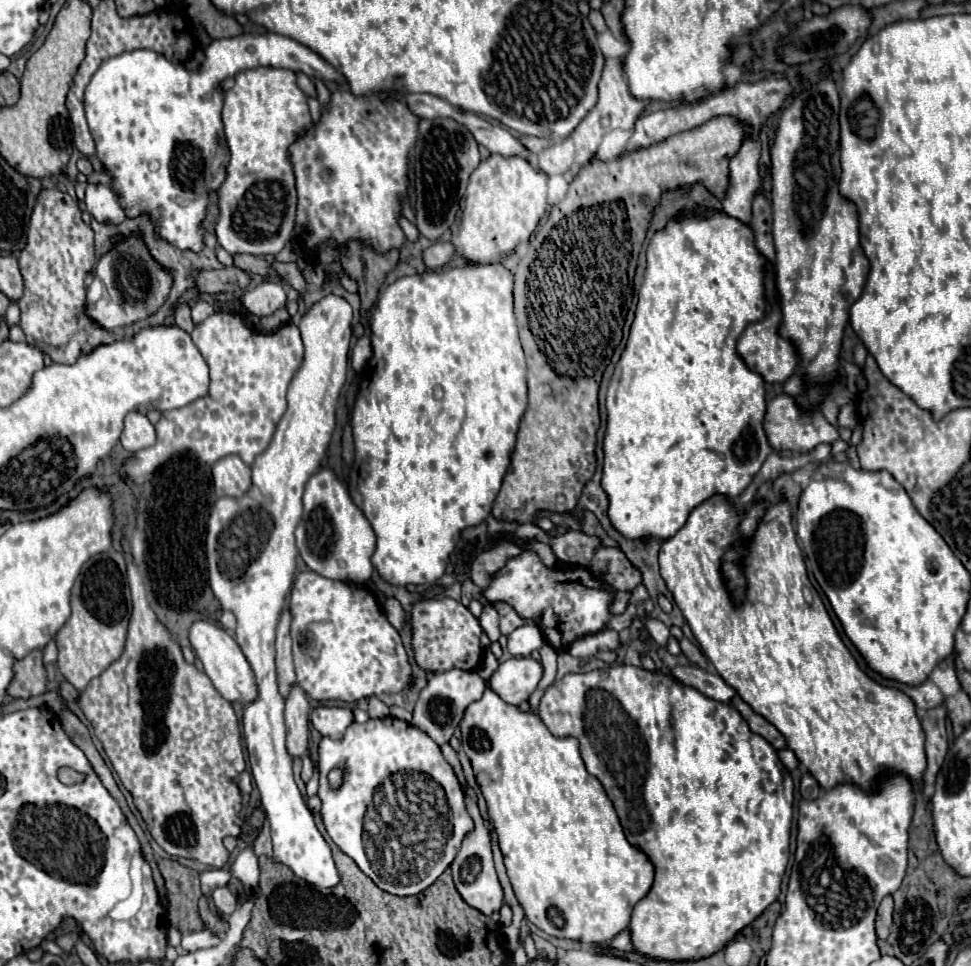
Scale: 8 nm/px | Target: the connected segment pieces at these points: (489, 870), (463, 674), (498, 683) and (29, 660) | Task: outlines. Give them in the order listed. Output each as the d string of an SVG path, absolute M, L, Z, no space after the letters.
M468 799L466 805L468 805L468 813L472 815L474 823L476 823L476 829L472 833L468 833L460 845L460 851L458 855L454 857L450 869L452 869L452 879L454 879L454 885L456 885L456 891L460 893L460 897L474 909L478 909L480 913L484 915L492 915L496 911L500 911L502 907L502 899L504 899L504 891L498 883L498 877L496 877L496 869L494 869L494 861L492 861L492 849L490 849L490 833L484 825L484 819L478 811L478 805L476 801Z
M450 669L446 673L436 673L428 679L428 685L420 691L420 697L414 705L414 717L412 725L424 731L432 741L438 745L444 745L450 741L454 731L460 727L460 721L464 717L464 711L470 703L478 701L484 693L484 679L476 671L460 671Z
M512 657L498 665L486 681L504 703L520 705L526 701L542 679L542 665L532 657Z
M34 649L24 659L14 661L14 679L6 693L12 697L30 699L46 691L46 669L42 663L42 651Z

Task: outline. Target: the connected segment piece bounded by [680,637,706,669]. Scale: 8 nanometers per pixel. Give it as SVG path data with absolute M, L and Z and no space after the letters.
M682 637L682 639L680 639L680 649L682 649L682 653L684 653L692 663L696 663L696 665L702 667L702 669L706 669L706 659L704 659L704 655L700 653L700 649L698 649L692 641L688 641L686 637Z

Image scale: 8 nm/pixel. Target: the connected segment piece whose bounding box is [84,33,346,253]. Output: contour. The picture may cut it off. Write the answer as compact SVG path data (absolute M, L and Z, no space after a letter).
M276 33L216 39L204 49L204 61L194 71L188 71L180 63L172 63L164 55L150 49L126 51L102 61L84 91L84 107L88 127L96 143L96 157L112 175L110 189L118 197L126 217L134 219L140 215L148 215L154 223L156 239L164 239L178 249L190 249L194 253L204 249L202 223L206 217L208 193L220 189L226 179L226 167L230 161L230 151L224 139L224 127L220 119L224 99L222 81L226 77L234 77L238 71L262 65L302 71L308 77L320 79L324 83L346 83L346 77L342 77L340 71L336 71L320 55Z

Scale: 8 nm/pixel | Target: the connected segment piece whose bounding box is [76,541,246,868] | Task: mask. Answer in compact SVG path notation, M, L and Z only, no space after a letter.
M128 541L122 545L126 551L124 557L128 563L128 581L134 605L126 647L114 663L88 683L76 705L92 723L96 737L100 739L120 781L132 793L134 805L154 841L174 857L190 857L206 863L208 867L222 868L230 857L222 839L226 835L238 837L242 829L242 819L238 817L242 809L242 795L234 783L246 767L240 743L240 723L232 705L214 689L208 675L184 661L180 645L156 619L146 601L142 575L132 563L130 545Z

